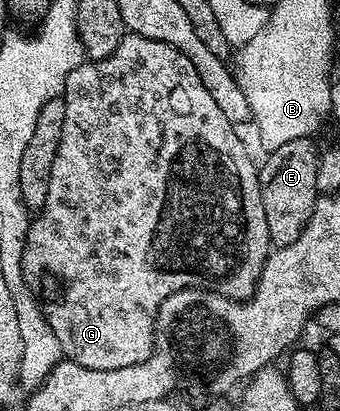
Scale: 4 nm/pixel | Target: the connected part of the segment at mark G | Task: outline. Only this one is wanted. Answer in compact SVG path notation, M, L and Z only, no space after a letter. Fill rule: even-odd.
M130 31L119 42L115 54L102 60L82 62L65 83L63 93L67 118L63 118L63 138L51 166L51 182L47 186L47 202L32 217L25 230L25 245L21 255L21 273L25 285L37 297L41 313L59 338L62 357L73 360L87 370L123 370L143 362L153 353L153 327L157 324L159 306L171 294L184 288L202 288L232 300L247 300L257 288L257 279L269 257L271 245L267 234L267 214L263 214L261 177L258 165L253 165L239 133L229 121L230 113L207 94L207 86L199 78L191 58L167 42L155 42L140 31Z

